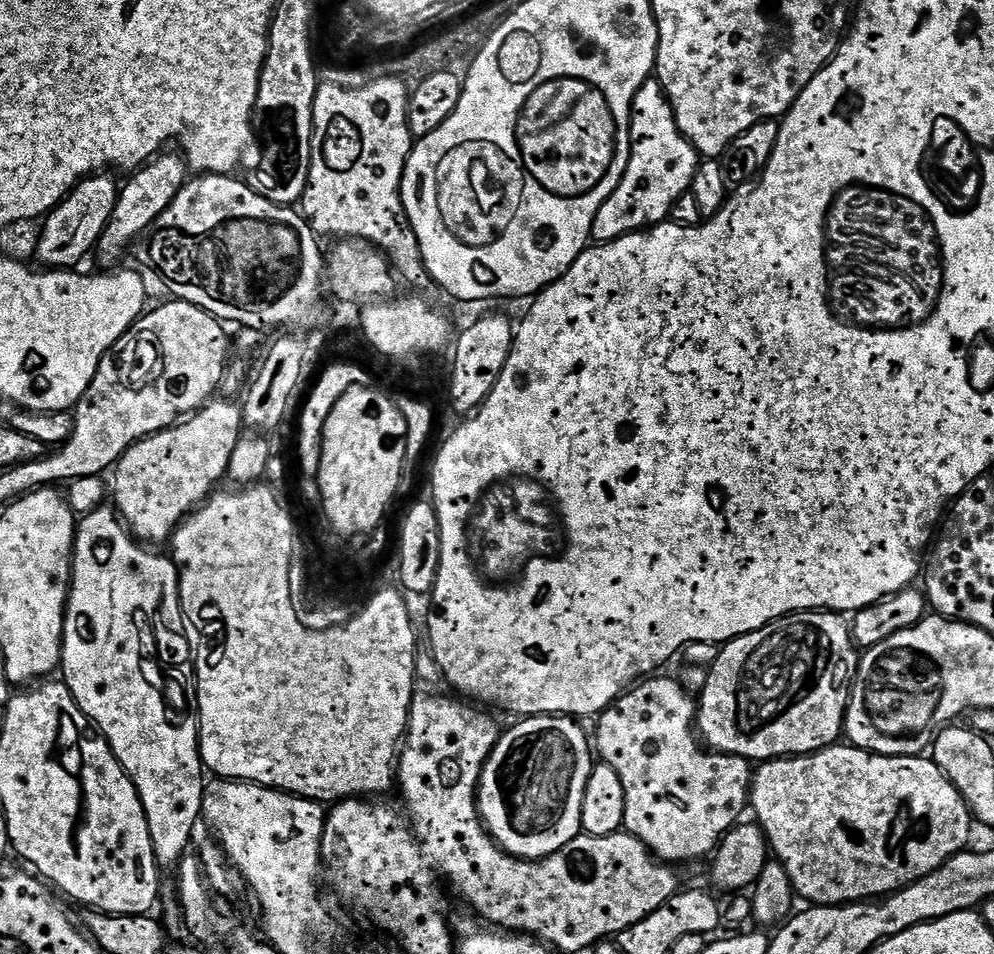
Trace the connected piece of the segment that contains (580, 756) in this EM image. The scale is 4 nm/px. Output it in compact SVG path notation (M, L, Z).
M530 716L521 719L512 729L501 735L500 741L494 746L494 750L488 755L488 761L484 763L484 769L480 775L480 786L478 789L478 807L480 819L484 821L485 828L492 835L493 840L509 852L511 856L519 856L521 860L544 860L547 856L553 856L555 852L563 852L576 836L581 835L582 829L582 798L586 794L586 782L590 778L594 767L594 752L590 747L590 736L579 728L577 721L570 716Z

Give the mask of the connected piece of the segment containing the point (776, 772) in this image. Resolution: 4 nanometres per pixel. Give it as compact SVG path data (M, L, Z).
M837 742L831 748L821 752L811 752L808 756L786 756L779 760L763 761L755 769L750 793L751 811L756 811L755 819L764 830L764 835L774 853L775 859L790 874L793 893L800 896L809 905L850 905L857 901L871 901L873 898L885 898L926 878L932 871L938 870L952 856L958 855L969 847L974 817L968 803L960 795L951 779L927 755L919 756L880 756L877 752L868 752L865 748L854 748L847 742Z

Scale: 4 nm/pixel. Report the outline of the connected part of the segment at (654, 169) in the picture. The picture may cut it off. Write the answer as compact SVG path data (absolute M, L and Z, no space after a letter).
M650 78L637 90L632 103L632 153L626 174L622 174L622 182L618 182L614 194L602 202L594 218L592 240L617 240L620 236L647 230L653 224L665 223L671 217L668 215L672 207L683 196L685 199L691 189L697 163L696 147L680 133L664 87L659 80Z

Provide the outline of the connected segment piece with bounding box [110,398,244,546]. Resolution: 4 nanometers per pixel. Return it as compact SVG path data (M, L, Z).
M221 398L213 399L211 402L205 404L199 412L192 413L192 415L187 417L183 422L174 424L171 428L163 428L162 431L156 432L153 436L146 436L144 439L136 441L135 444L130 445L129 448L124 451L124 457L114 465L116 477L113 478L112 482L110 480L110 496L111 499L116 499L116 504L114 503L115 511L130 529L132 535L136 537L137 541L143 542L148 546L160 546L156 544L162 543L163 540L164 543L171 541L172 533L184 523L189 513L197 506L203 505L205 501L213 495L214 489L212 489L212 487L214 487L220 479L223 481L225 477L227 477L231 454L234 453L234 448L238 446L242 429L244 428L244 413L239 403L231 404L228 400L220 399Z

